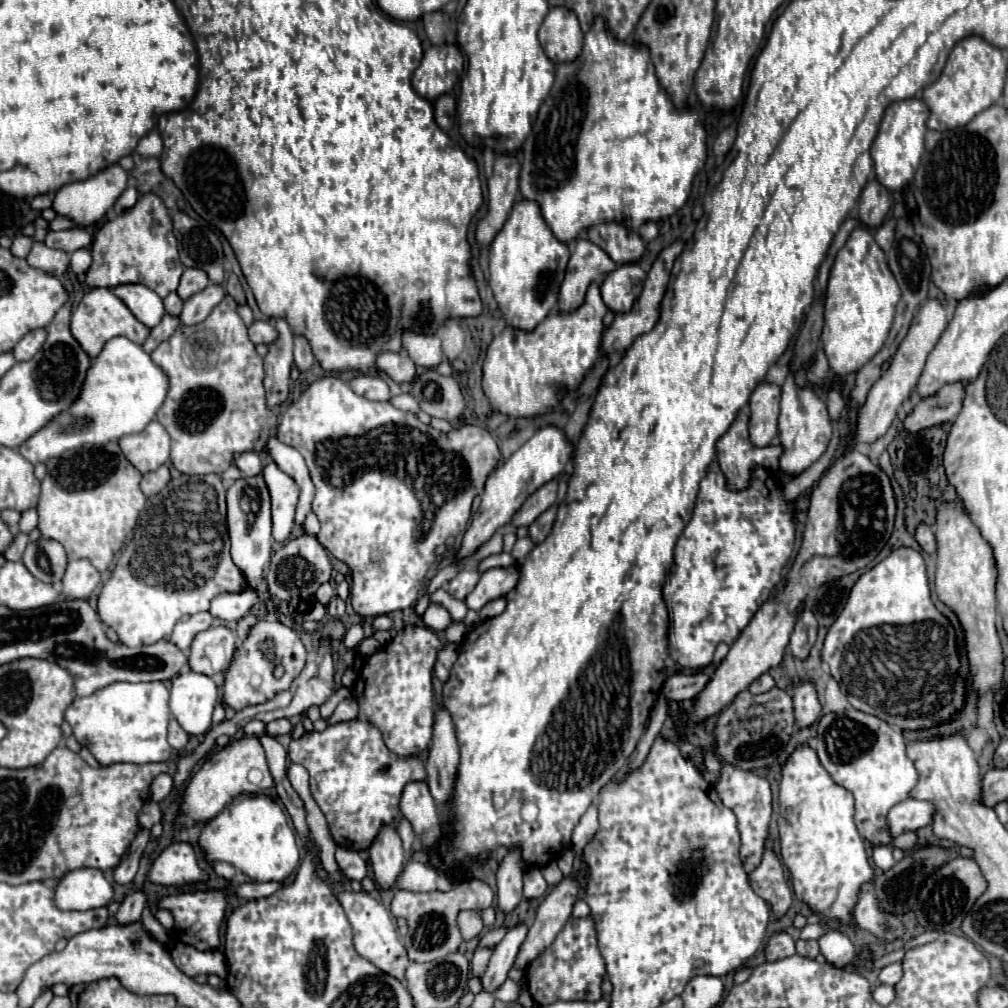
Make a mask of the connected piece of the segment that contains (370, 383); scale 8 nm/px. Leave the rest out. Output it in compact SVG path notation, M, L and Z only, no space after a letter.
M358 375L350 381L352 389L370 401L390 401L390 387L376 375Z

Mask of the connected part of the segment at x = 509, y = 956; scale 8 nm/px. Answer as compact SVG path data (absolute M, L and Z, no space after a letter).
M518 925L506 933L506 937L494 947L494 953L490 957L490 963L486 967L486 973L482 975L482 989L488 993L494 993L504 981L510 971L510 967L516 961L516 955L520 953L520 947L528 935L526 925Z

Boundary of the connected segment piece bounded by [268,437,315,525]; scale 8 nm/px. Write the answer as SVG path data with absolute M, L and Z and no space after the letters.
M270 437L268 453L274 459L274 463L284 473L288 473L296 481L296 485L300 487L300 499L298 499L298 507L296 507L296 523L302 525L304 517L310 513L310 501L312 501L312 495L315 493L315 487L312 485L304 457L294 447L280 443L276 437Z

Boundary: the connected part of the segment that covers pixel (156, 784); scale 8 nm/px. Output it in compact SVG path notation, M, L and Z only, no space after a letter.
M162 773L150 785L150 799L152 801L162 801L170 793L170 789L172 789L172 777Z

